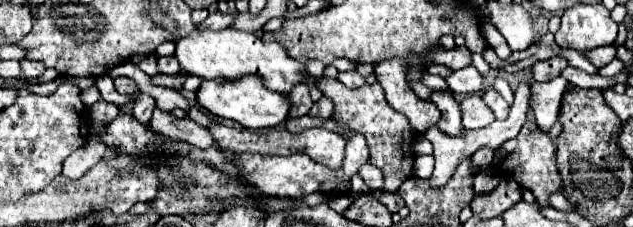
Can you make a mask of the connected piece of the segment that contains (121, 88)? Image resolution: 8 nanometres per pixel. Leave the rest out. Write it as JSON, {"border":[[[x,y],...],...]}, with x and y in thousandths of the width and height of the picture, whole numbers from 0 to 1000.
{"border":[[[180,339],[180,383],[193,419],[205,419],[209,401],[218,401],[218,383],[212,374],[212,357],[205,357],[202,339]]]}

